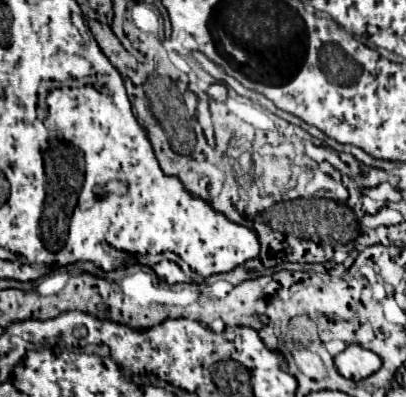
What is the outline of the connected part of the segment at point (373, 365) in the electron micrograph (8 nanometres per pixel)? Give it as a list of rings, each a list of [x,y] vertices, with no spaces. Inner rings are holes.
[[[355,343],[347,345],[333,359],[335,359],[335,367],[337,367],[339,375],[343,375],[345,379],[353,379],[353,381],[365,379],[381,367],[381,359],[375,353],[363,349],[361,345],[355,345]]]

